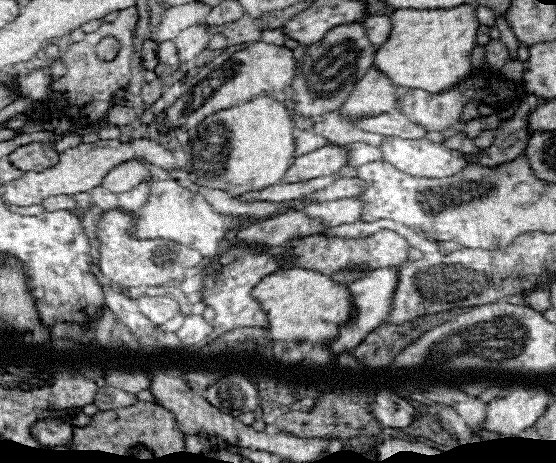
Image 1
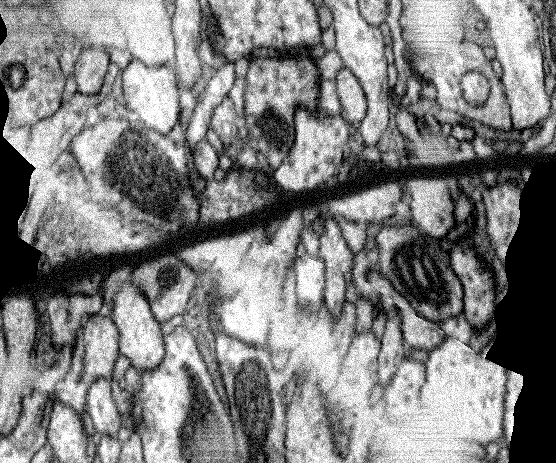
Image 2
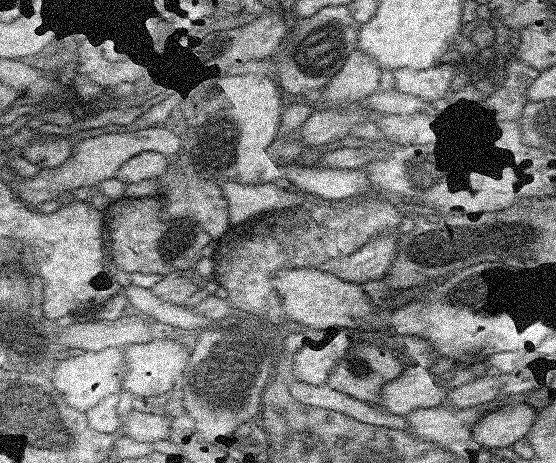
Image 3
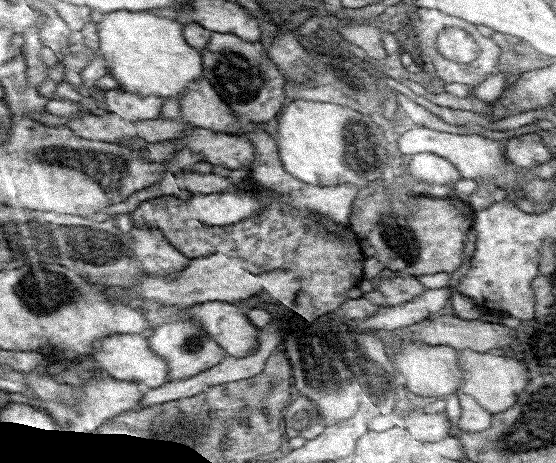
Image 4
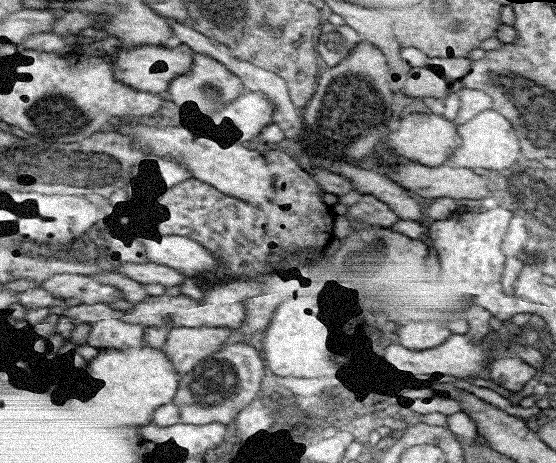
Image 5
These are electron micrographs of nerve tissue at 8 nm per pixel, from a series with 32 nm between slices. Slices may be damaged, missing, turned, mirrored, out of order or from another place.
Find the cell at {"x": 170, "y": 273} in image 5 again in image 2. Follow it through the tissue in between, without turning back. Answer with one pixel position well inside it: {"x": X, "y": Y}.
{"x": 334, "y": 286}

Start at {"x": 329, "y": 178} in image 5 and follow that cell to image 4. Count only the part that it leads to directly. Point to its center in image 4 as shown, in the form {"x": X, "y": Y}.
{"x": 358, "y": 309}

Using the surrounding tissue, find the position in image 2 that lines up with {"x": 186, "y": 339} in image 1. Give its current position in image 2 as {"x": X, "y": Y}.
{"x": 198, "y": 145}

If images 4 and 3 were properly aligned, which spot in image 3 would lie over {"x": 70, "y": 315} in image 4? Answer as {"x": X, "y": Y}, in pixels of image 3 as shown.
{"x": 463, "y": 315}

